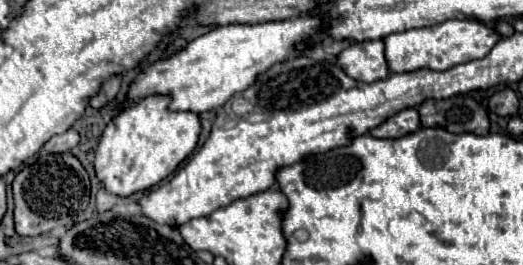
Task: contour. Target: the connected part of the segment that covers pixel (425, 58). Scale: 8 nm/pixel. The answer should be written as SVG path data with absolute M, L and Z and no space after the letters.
M449 19L445 23L433 25L433 27L421 27L421 29L409 29L403 33L387 35L385 41L385 57L391 73L407 73L417 69L435 69L445 71L449 67L455 67L459 63L467 63L473 59L485 57L495 43L501 39L501 35L481 21L475 19Z

